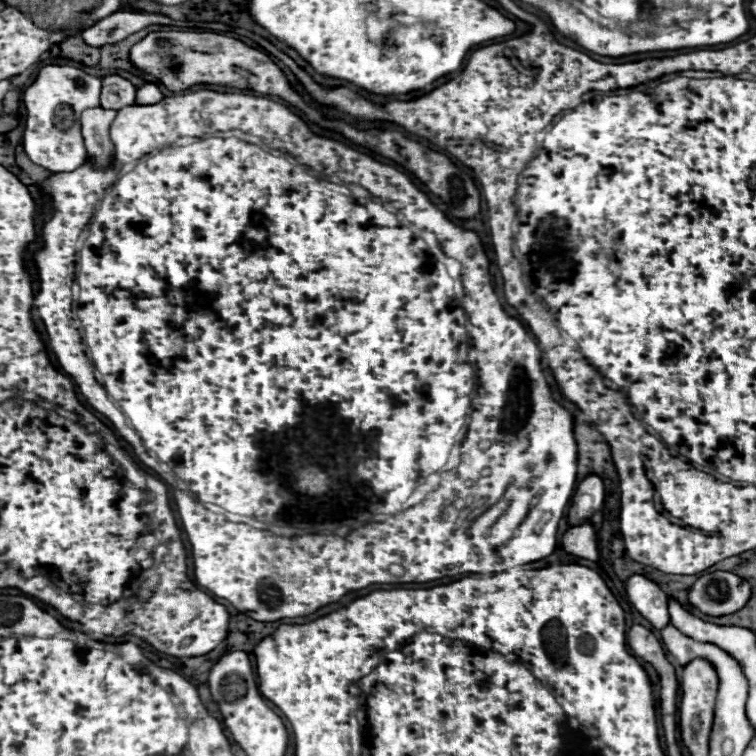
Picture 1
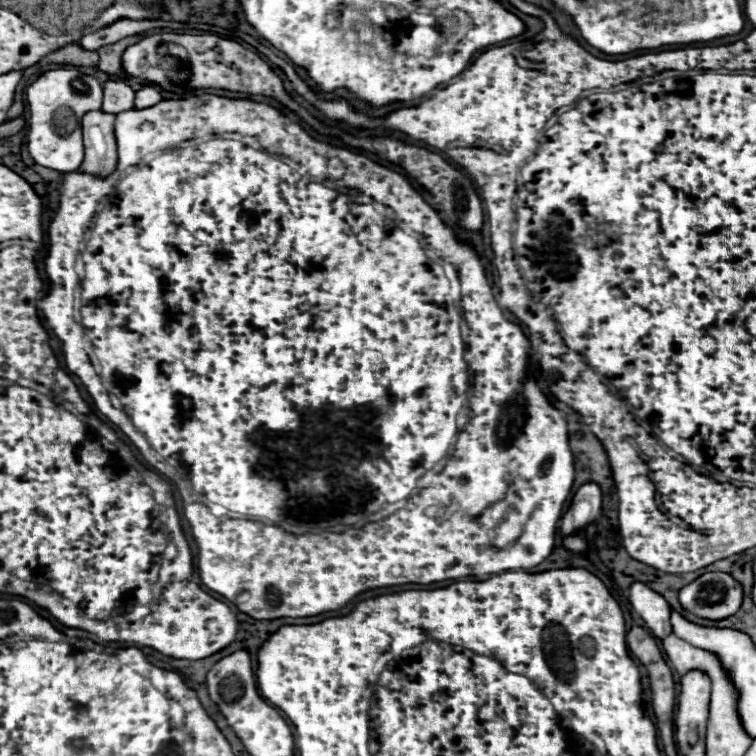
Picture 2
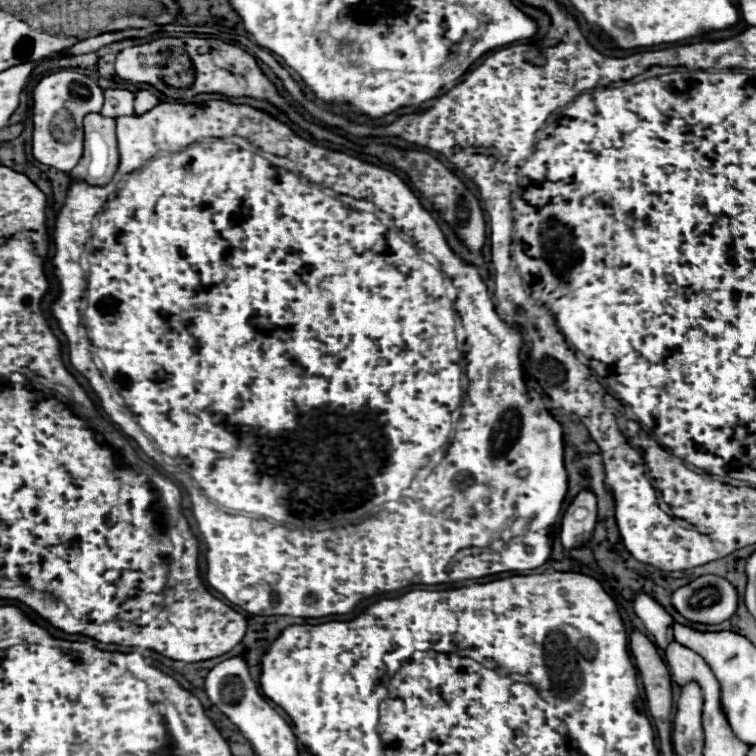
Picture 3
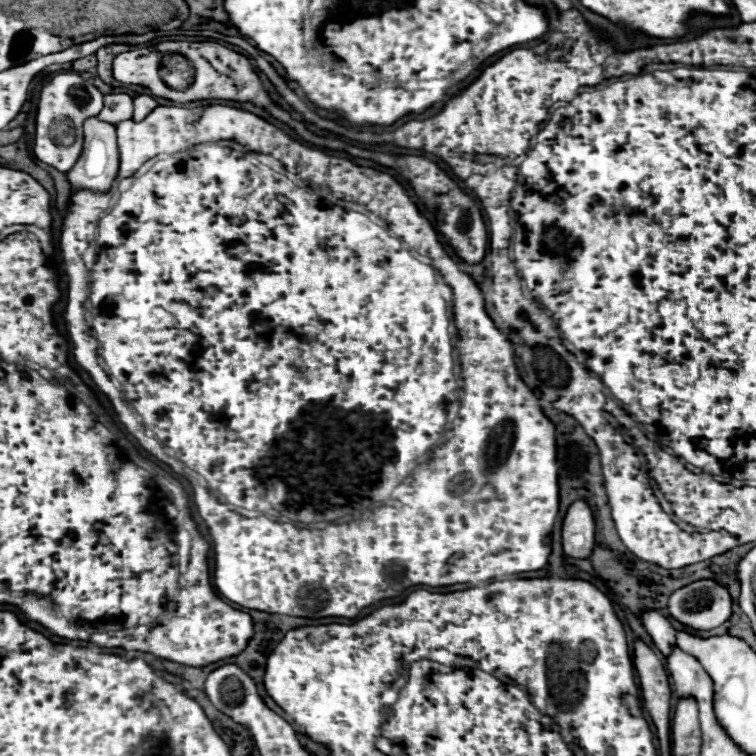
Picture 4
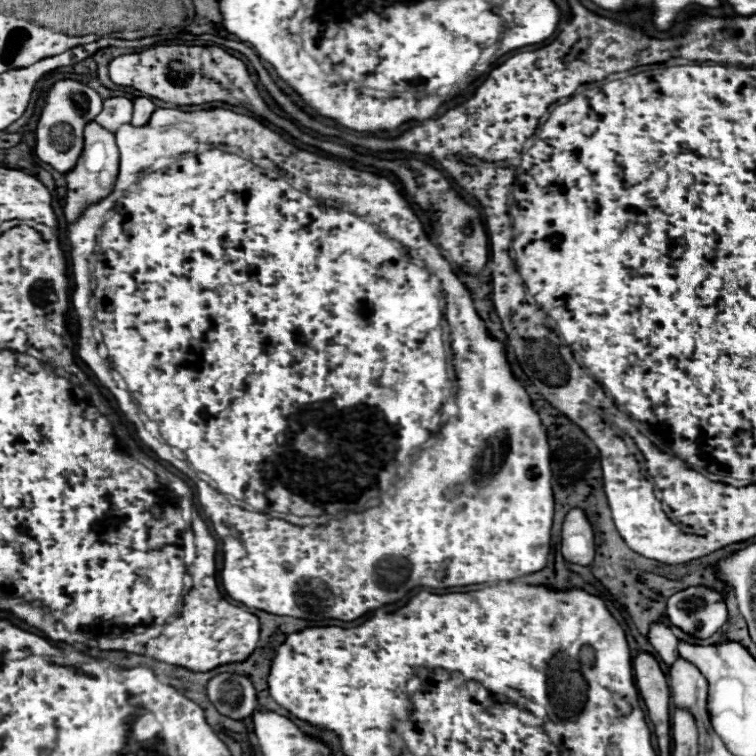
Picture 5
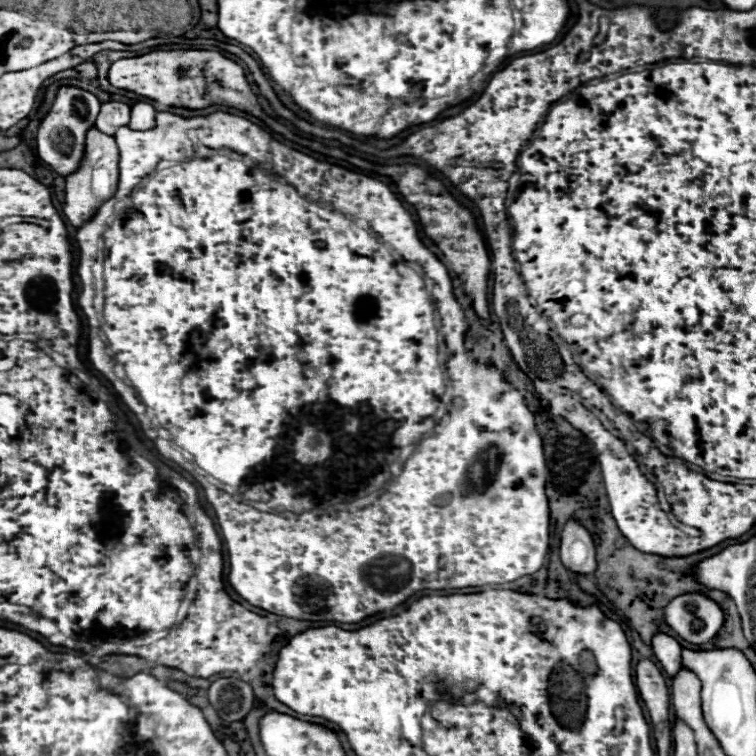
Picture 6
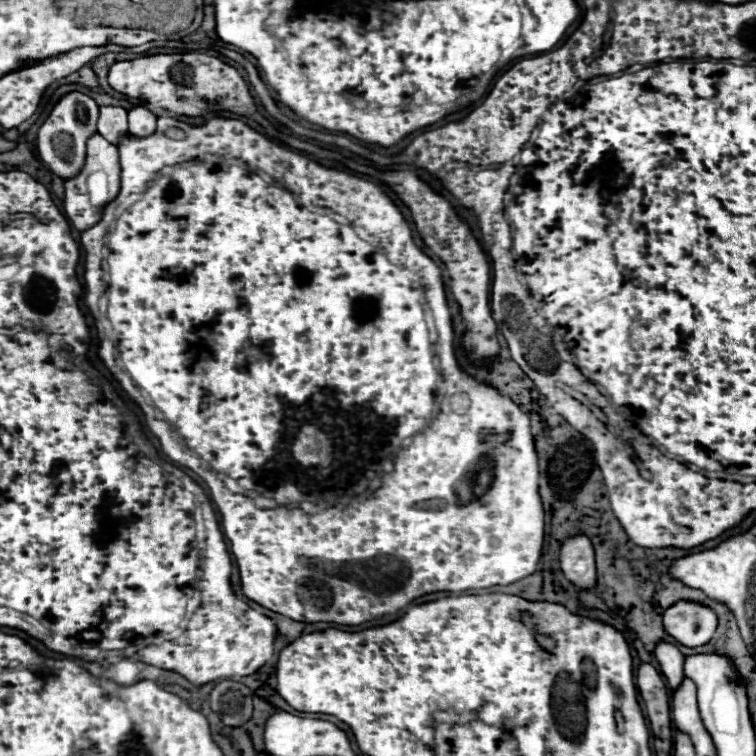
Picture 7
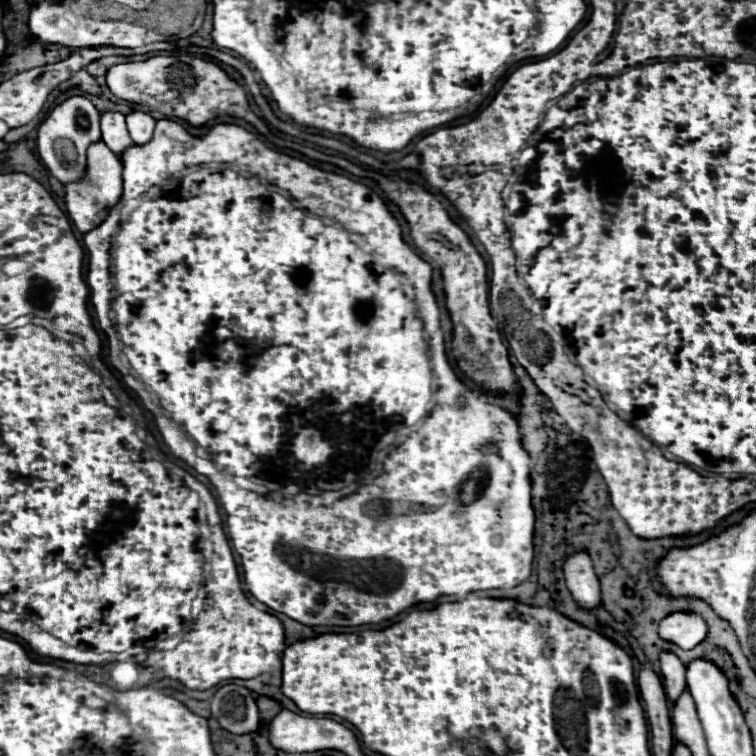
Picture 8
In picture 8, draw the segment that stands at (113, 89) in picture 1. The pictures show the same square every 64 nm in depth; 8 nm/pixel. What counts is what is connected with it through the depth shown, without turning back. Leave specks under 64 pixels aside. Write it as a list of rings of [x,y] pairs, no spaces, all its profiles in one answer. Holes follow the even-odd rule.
[[[102,112],[100,116],[100,130],[102,130],[102,140],[114,154],[122,154],[124,148],[132,146],[132,138],[126,128],[126,116],[120,112]]]

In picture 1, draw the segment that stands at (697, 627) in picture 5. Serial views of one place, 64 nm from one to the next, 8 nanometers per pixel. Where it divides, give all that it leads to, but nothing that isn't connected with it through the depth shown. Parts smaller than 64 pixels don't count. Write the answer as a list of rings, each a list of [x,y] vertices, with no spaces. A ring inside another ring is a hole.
[[[712,572],[694,582],[688,600],[704,614],[724,616],[742,610],[750,596],[752,586],[744,578],[738,578],[730,572]]]

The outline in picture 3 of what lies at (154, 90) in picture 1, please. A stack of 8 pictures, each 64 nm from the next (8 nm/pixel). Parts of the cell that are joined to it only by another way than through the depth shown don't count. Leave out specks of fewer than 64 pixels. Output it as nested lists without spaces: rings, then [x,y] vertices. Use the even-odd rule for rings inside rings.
[[[140,90],[140,92],[136,92],[134,112],[136,112],[136,114],[144,114],[146,110],[154,108],[158,102],[160,102],[160,100],[158,100],[156,94],[152,94],[152,92],[148,92],[148,90]]]

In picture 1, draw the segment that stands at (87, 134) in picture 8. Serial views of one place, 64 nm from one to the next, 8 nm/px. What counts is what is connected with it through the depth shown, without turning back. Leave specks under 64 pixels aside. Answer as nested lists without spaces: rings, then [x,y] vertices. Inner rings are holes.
[[[54,64],[40,68],[36,82],[22,94],[28,112],[22,138],[26,156],[50,172],[72,172],[80,168],[86,160],[84,138],[80,134],[80,114],[86,108],[100,106],[100,90],[102,80],[78,68]]]

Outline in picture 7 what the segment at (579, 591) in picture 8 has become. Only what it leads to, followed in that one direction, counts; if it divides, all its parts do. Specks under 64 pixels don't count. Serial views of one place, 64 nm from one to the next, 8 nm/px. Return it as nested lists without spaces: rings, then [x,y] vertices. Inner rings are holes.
[[[568,536],[560,548],[560,566],[566,578],[580,588],[596,586],[596,560],[594,546],[588,536]]]

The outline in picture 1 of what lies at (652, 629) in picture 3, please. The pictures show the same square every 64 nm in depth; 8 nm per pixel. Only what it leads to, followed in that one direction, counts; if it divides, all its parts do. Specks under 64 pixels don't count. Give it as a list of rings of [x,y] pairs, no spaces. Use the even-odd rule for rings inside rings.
[[[634,574],[626,580],[626,594],[632,606],[656,628],[664,628],[670,620],[668,616],[668,596],[660,590],[660,586],[648,580],[642,574]]]

